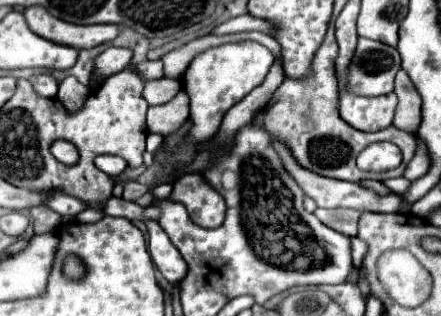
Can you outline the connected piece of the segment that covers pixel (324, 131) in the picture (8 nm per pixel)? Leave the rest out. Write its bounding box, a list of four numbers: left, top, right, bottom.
[260,24,418,182]

